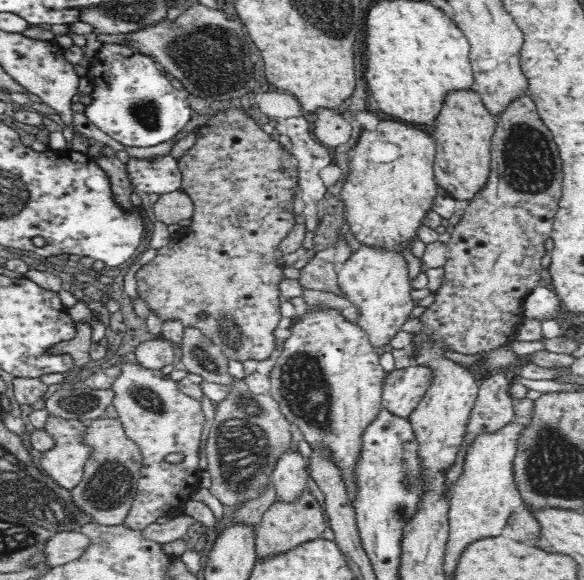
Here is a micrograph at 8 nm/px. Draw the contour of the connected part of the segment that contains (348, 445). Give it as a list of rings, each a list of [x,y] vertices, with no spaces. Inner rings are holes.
[[[308,308],[300,315],[294,318],[294,321],[289,328],[291,331],[292,336],[286,340],[282,346],[279,347],[281,355],[279,356],[276,365],[273,367],[271,370],[271,373],[269,374],[269,379],[271,380],[271,389],[270,395],[278,401],[279,408],[282,409],[282,413],[284,414],[284,417],[288,419],[288,421],[294,423],[302,432],[304,439],[306,439],[306,442],[310,445],[310,448],[316,448],[316,449],[326,449],[326,451],[330,451],[330,459],[340,467],[340,473],[342,473],[342,479],[346,481],[346,487],[348,487],[348,493],[350,493],[350,497],[352,497],[352,502],[353,502],[353,496],[355,495],[355,488],[356,488],[356,483],[355,483],[355,474],[354,469],[355,469],[355,464],[358,458],[358,453],[362,444],[362,433],[368,426],[370,426],[370,422],[374,422],[376,420],[376,416],[380,414],[380,410],[382,410],[382,391],[383,391],[383,384],[385,383],[385,378],[387,377],[387,372],[382,369],[382,366],[380,365],[380,360],[378,354],[374,352],[374,346],[369,342],[369,338],[367,337],[366,331],[364,331],[358,324],[356,323],[350,323],[338,310],[335,310],[334,308],[326,308],[326,310],[308,310]]]

